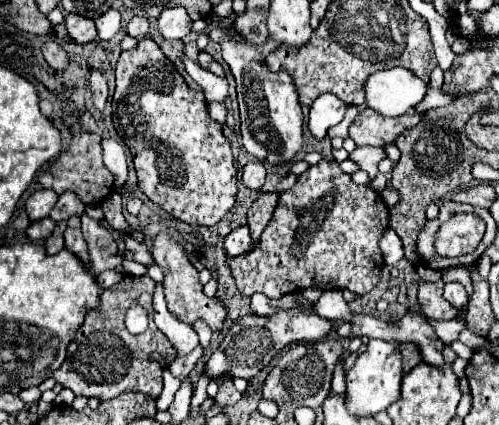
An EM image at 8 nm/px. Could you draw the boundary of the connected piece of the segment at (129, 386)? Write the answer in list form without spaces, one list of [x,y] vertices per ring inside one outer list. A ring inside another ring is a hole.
[[[126,274],[118,284],[114,284],[112,288],[104,290],[100,294],[100,306],[94,308],[84,324],[78,328],[74,340],[70,342],[68,346],[68,354],[66,354],[66,360],[64,364],[54,372],[54,380],[60,382],[64,388],[70,388],[76,396],[86,396],[86,398],[98,398],[98,400],[110,400],[110,398],[116,398],[118,394],[122,392],[142,392],[142,394],[148,394],[148,396],[154,396],[158,398],[160,392],[162,392],[162,364],[156,360],[158,354],[166,356],[168,362],[172,362],[176,358],[176,352],[170,344],[170,340],[154,326],[154,322],[150,320],[150,326],[144,334],[130,334],[124,326],[124,316],[126,316],[126,310],[134,304],[140,304],[140,306],[146,306],[148,310],[148,316],[152,318],[152,292],[154,292],[154,282],[142,282],[142,278],[150,278],[150,276],[132,276],[132,274]]]

